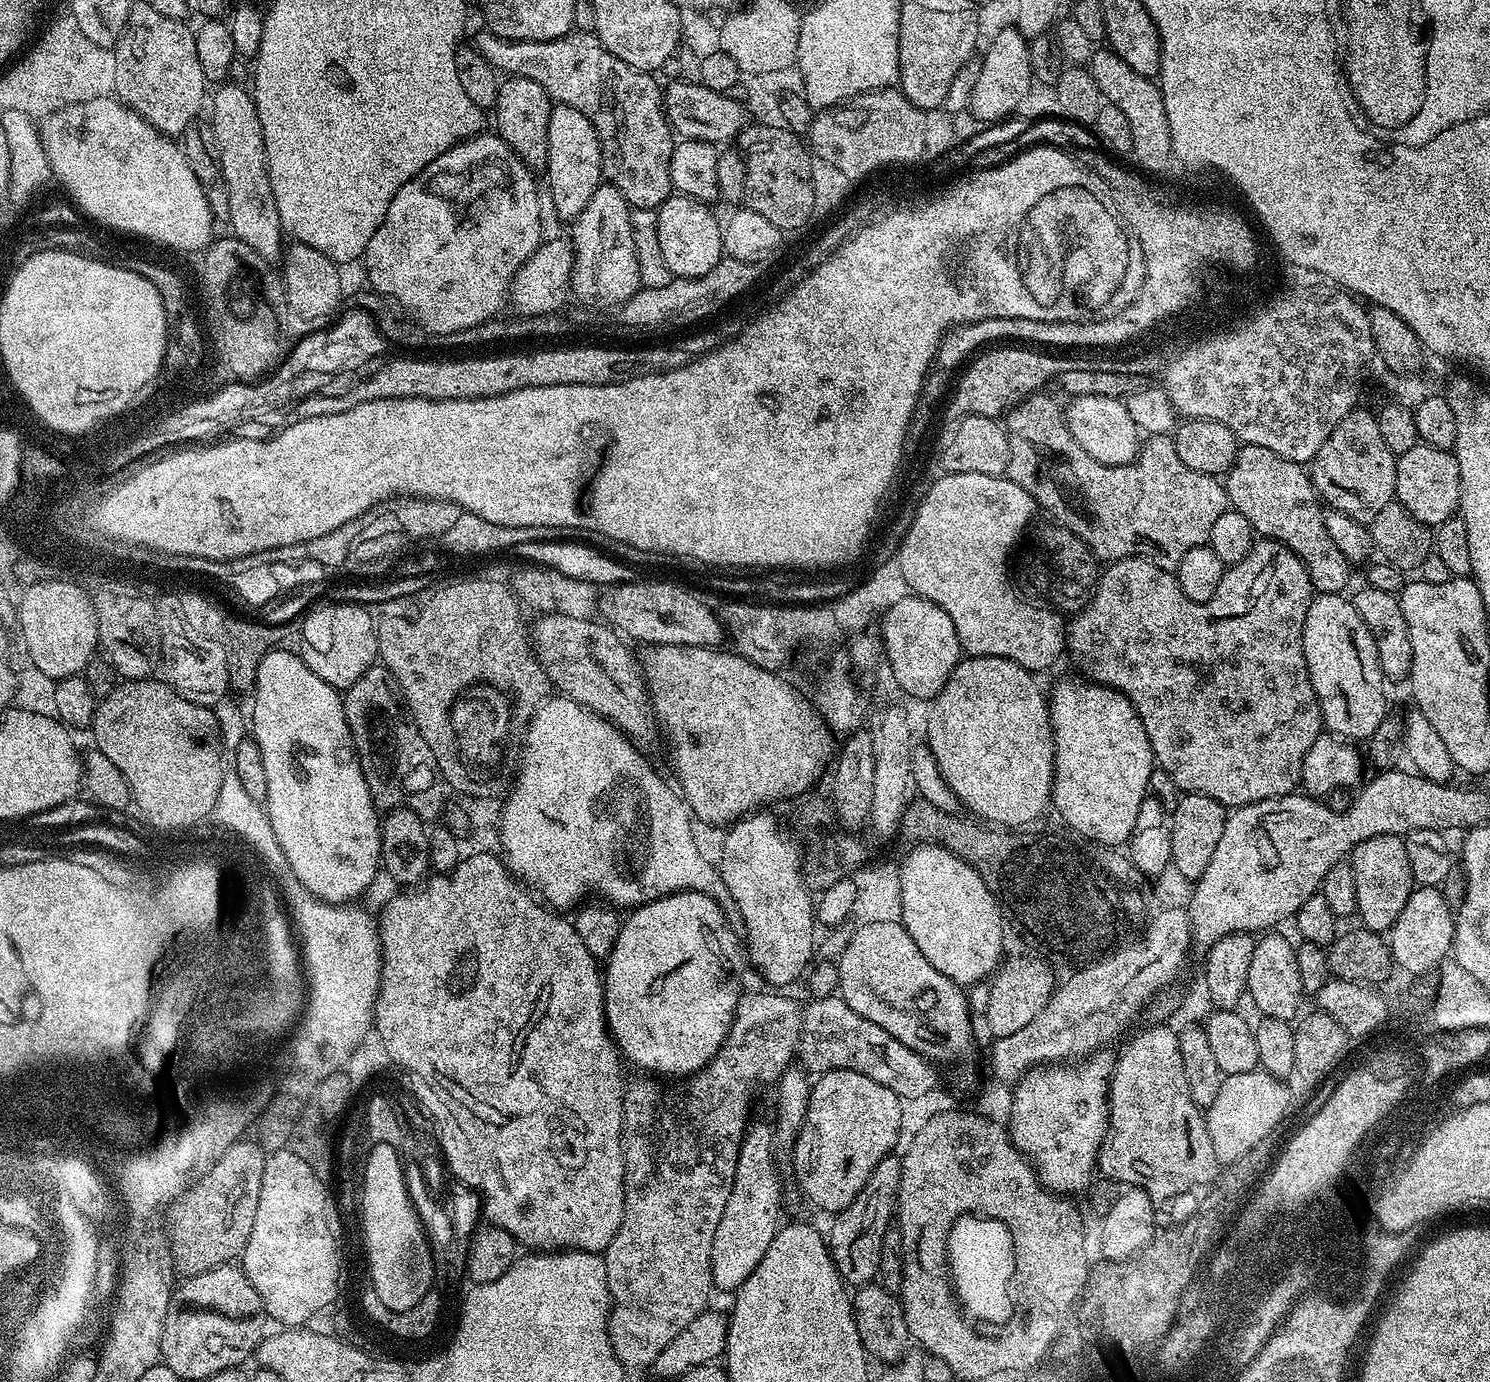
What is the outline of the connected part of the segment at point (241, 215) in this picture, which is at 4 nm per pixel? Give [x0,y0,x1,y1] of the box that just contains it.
[210,83,286,264]

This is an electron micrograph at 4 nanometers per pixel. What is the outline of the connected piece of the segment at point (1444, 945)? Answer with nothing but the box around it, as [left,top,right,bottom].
[1390,886,1456,974]

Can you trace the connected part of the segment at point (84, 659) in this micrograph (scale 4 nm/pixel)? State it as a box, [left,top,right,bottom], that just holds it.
[21,578,98,681]

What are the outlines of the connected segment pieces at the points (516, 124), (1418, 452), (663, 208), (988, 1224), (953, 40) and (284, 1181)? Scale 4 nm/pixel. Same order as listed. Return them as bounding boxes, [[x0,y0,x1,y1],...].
[[496,74,554,169],[1395,443,1460,526],[656,194,722,277],[947,1216,1018,1323],[899,2,978,109],[242,1155,340,1326]]

